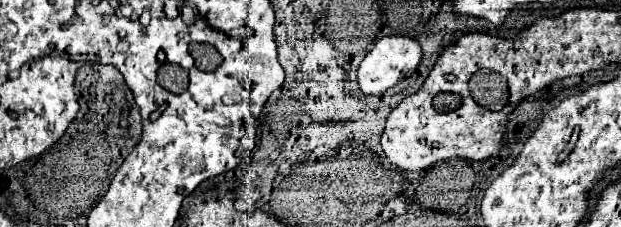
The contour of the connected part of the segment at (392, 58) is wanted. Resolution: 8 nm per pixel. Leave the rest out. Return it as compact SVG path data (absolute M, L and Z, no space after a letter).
M391 35L391 37L383 37L379 39L373 49L365 55L365 59L361 61L359 69L357 69L357 83L359 89L365 95L381 95L385 93L389 87L397 85L401 79L409 77L417 65L421 61L421 47L415 39L409 37L399 37L399 35Z

